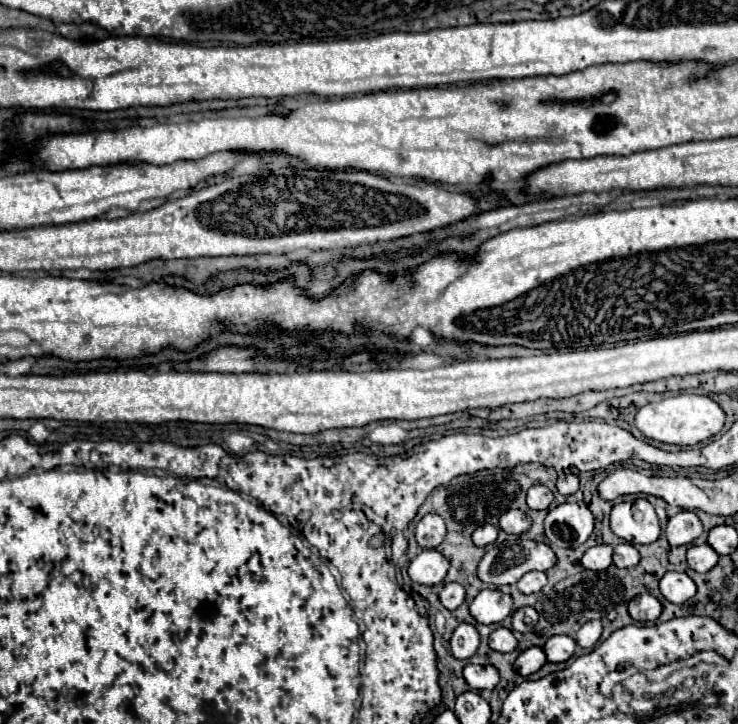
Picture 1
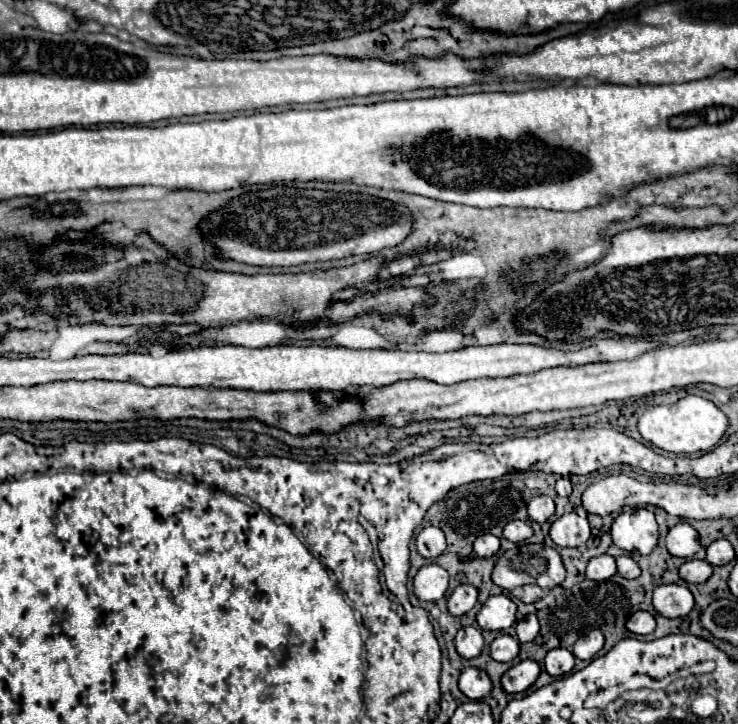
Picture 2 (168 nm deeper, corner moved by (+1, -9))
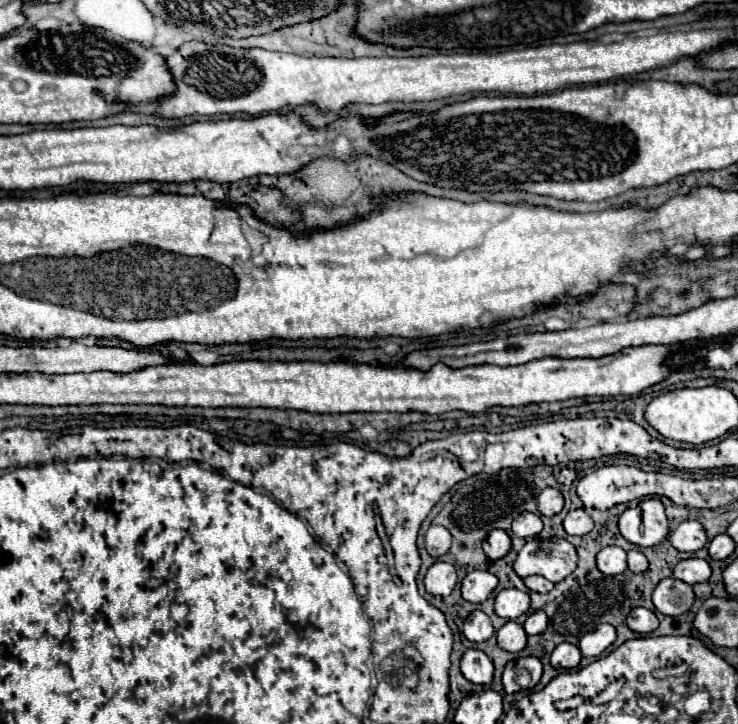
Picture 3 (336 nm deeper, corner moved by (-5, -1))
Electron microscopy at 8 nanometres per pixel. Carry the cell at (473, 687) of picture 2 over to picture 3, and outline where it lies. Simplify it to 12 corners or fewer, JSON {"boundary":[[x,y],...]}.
{"boundary":[[476,648],[464,652],[460,670],[474,684],[490,684],[492,660]]}

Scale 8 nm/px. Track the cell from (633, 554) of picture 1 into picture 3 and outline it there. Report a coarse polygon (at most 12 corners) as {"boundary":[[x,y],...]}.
{"boundary":[[640,550],[628,552],[628,568],[634,574],[648,570]]}

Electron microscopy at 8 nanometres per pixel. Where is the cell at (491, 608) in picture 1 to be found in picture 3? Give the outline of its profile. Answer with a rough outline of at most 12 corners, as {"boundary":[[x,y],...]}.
{"boundary":[[518,588],[496,594],[496,614],[516,620],[530,610],[530,596]]}

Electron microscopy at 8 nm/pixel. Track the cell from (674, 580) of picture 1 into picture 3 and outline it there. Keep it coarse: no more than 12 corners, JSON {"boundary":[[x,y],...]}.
{"boundary":[[664,578],[652,592],[658,612],[678,616],[694,604],[692,586]]}

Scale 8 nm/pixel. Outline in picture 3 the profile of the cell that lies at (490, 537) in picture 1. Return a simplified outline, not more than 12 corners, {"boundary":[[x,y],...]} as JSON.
{"boundary":[[492,530],[484,542],[490,560],[504,558],[512,540],[504,530]]}

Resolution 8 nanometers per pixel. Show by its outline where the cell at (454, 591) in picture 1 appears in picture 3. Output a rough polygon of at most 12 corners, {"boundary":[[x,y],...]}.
{"boundary":[[474,570],[462,580],[462,598],[484,602],[498,578],[486,570]]}

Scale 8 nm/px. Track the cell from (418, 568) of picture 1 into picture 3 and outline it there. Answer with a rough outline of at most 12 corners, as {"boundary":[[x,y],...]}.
{"boundary":[[432,564],[424,578],[434,596],[450,596],[458,582],[454,564]]}

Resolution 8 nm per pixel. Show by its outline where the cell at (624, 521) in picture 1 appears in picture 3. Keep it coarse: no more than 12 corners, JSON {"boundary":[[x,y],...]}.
{"boundary":[[660,498],[630,504],[620,516],[622,536],[656,546],[668,536]]}

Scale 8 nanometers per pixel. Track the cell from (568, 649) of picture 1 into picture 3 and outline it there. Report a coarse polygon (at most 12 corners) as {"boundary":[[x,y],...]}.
{"boundary":[[564,642],[554,648],[550,662],[556,670],[580,664],[578,646]]}

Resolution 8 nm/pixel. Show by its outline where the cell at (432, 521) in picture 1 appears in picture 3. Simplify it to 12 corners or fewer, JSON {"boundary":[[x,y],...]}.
{"boundary":[[432,524],[426,532],[426,550],[440,558],[450,550],[452,536]]}

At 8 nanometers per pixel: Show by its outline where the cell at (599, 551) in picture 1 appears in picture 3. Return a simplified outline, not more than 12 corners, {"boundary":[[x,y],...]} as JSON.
{"boundary":[[618,546],[598,552],[596,564],[604,574],[626,570],[626,552]]}

